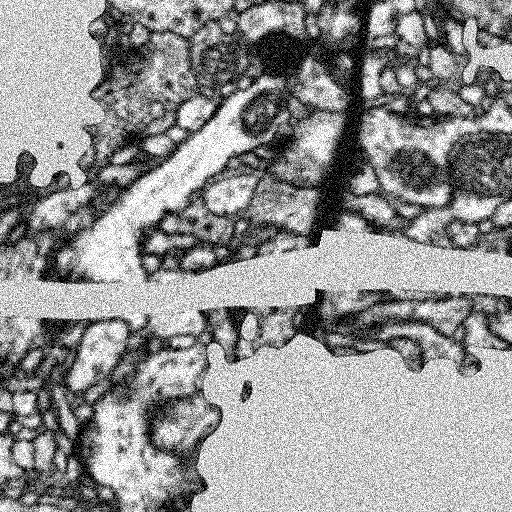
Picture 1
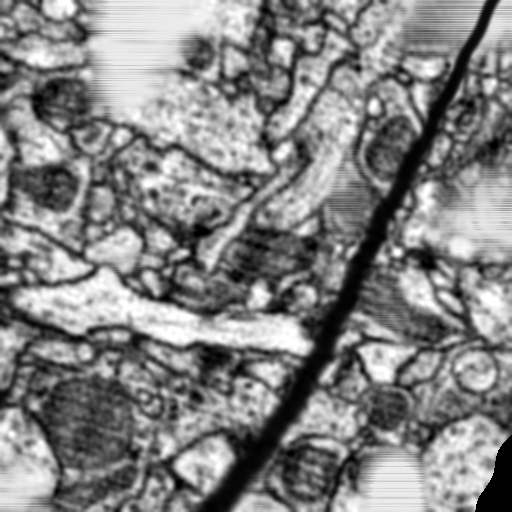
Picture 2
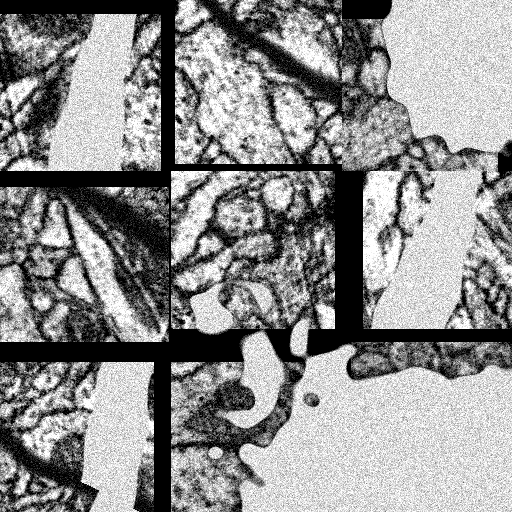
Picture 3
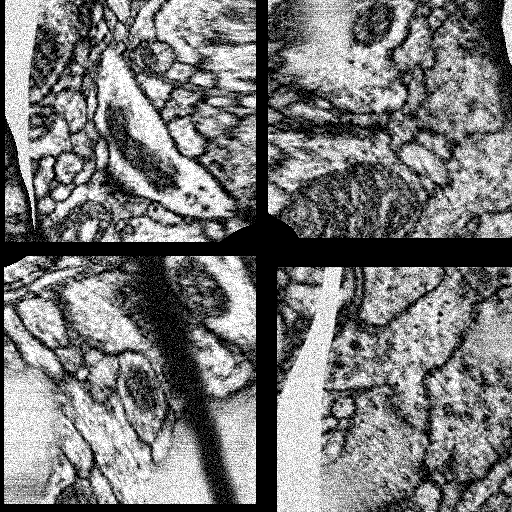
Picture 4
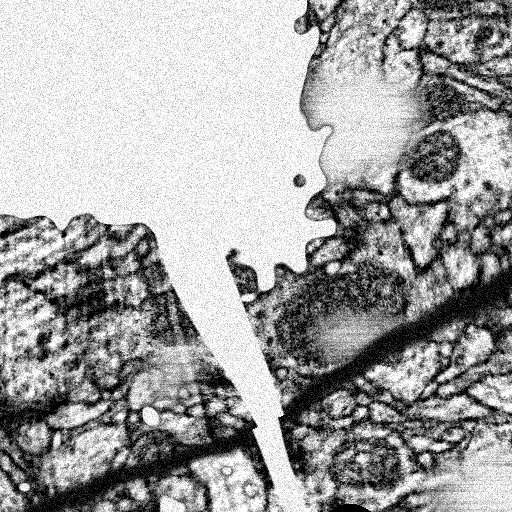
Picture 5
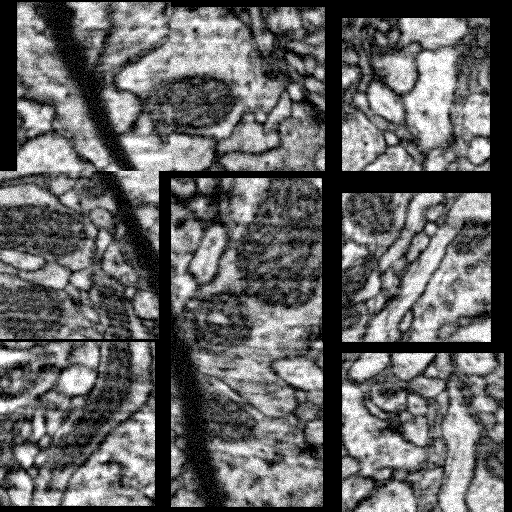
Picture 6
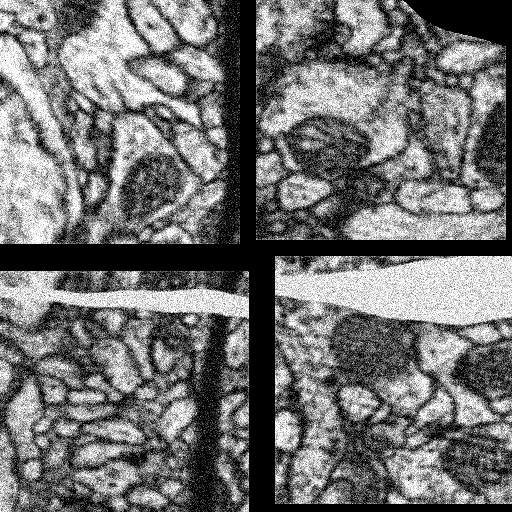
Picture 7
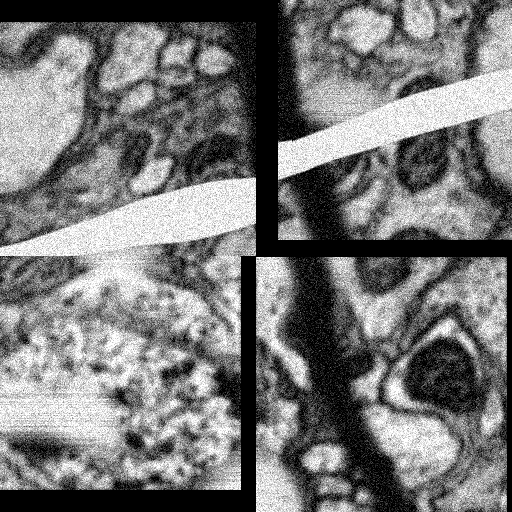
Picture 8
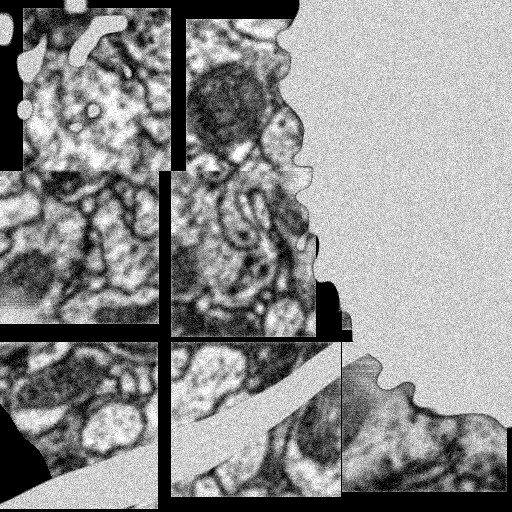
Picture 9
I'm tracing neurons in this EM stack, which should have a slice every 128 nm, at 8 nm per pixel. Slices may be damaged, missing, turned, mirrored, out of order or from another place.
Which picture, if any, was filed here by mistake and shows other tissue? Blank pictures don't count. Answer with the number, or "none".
8

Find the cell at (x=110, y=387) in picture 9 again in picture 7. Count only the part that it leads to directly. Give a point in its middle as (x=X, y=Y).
(x=504, y=328)

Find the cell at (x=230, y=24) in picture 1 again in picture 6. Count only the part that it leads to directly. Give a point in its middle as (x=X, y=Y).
(x=416, y=404)

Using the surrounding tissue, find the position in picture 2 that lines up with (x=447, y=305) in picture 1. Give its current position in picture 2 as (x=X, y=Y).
(x=350, y=55)

